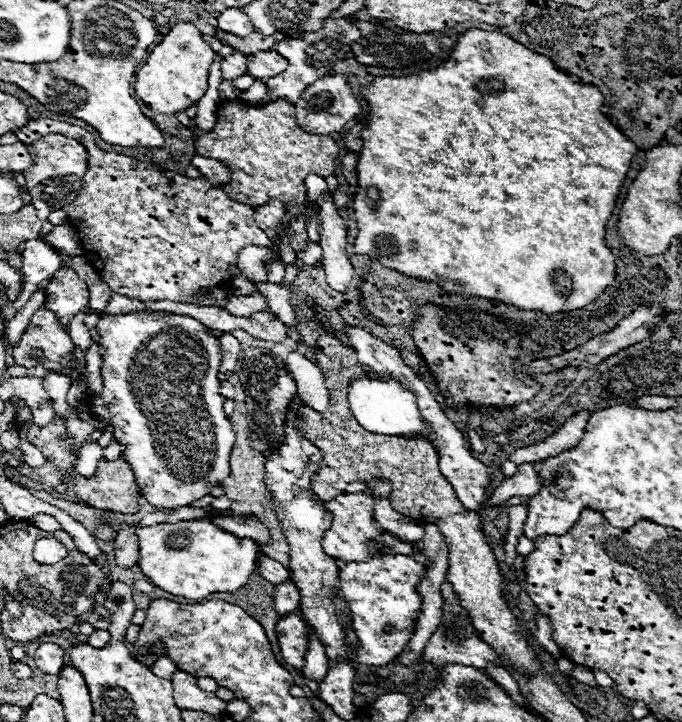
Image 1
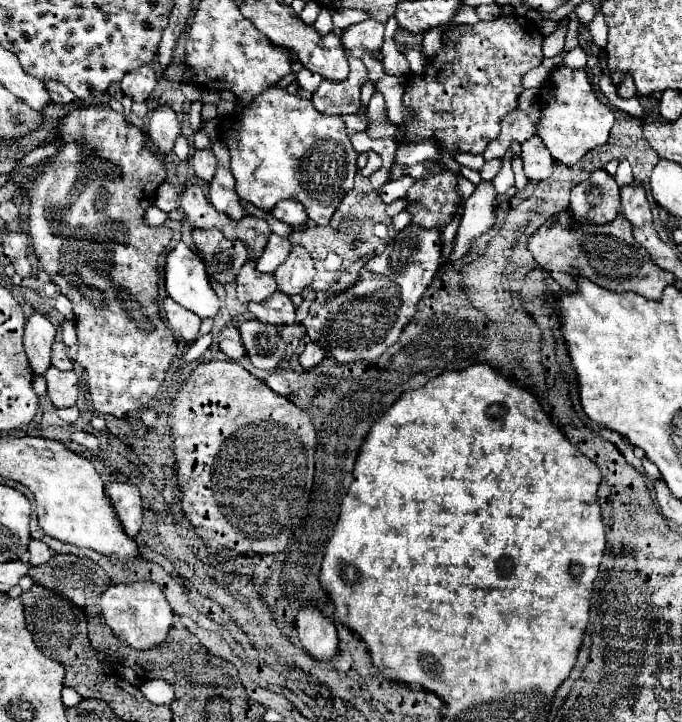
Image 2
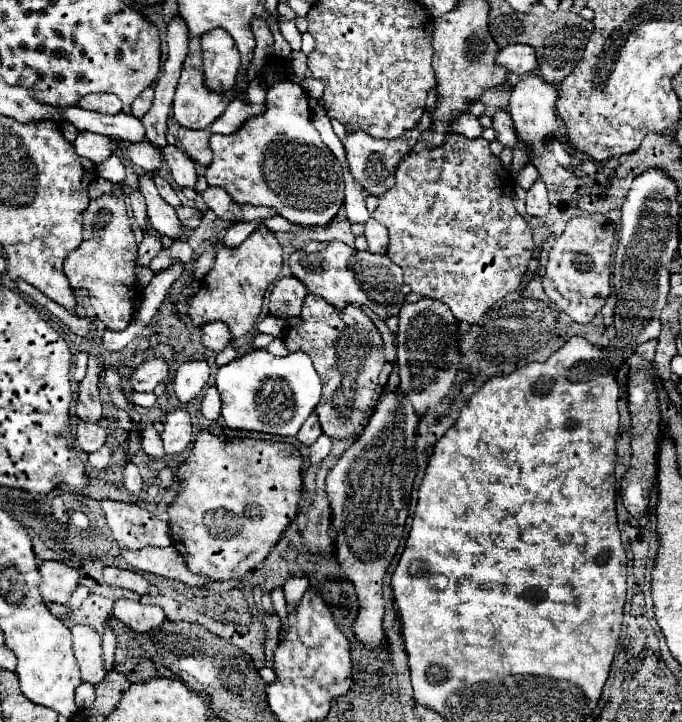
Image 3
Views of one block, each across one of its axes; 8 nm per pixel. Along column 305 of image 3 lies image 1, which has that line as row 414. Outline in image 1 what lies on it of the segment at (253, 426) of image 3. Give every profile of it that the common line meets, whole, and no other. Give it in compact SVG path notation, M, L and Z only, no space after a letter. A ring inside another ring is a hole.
M372 372L370 376L354 380L348 388L348 402L350 402L350 410L354 412L354 418L368 432L392 434L392 436L418 436L418 434L422 434L424 438L430 440L430 434L428 434L430 428L422 422L422 416L420 416L418 404L416 404L416 396L390 378L384 378L376 372Z

